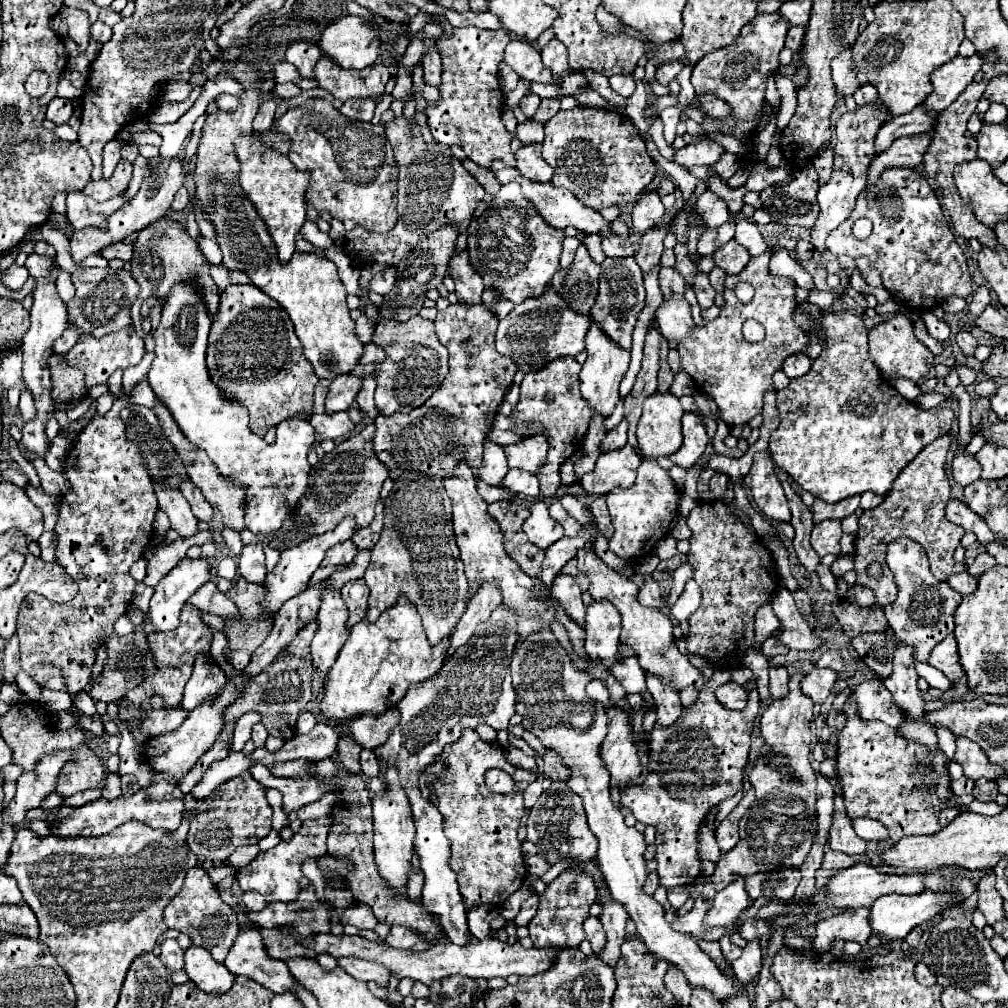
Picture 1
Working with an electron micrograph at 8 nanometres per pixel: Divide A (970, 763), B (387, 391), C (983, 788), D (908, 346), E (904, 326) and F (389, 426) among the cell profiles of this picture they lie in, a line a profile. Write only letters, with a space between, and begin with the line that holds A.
A
B
C
D E
F

